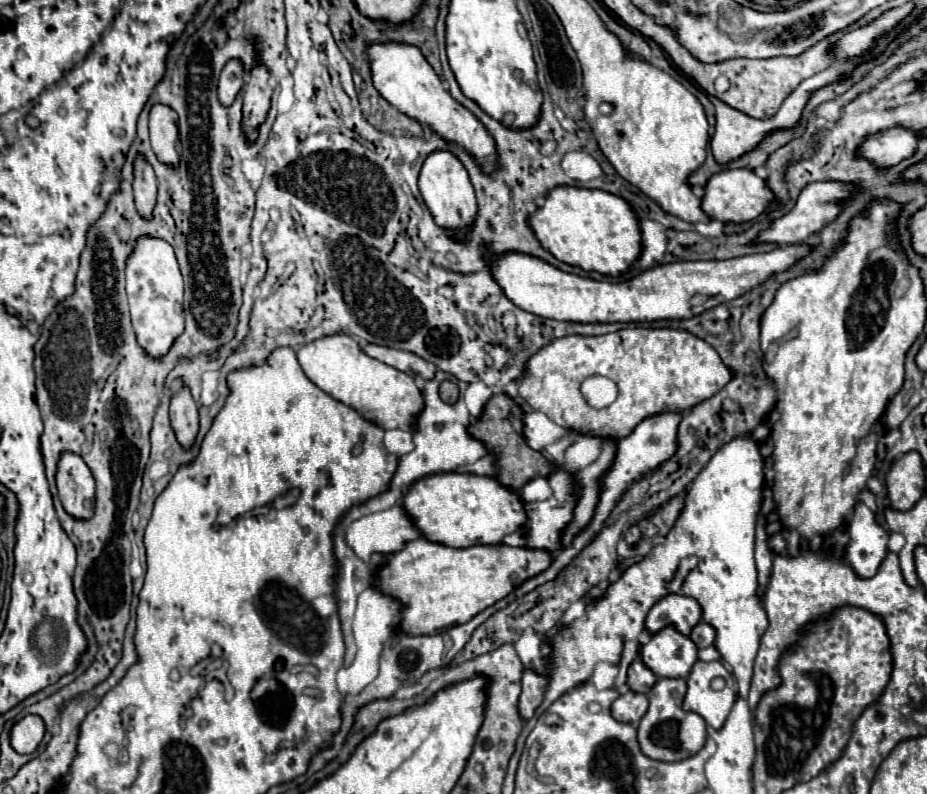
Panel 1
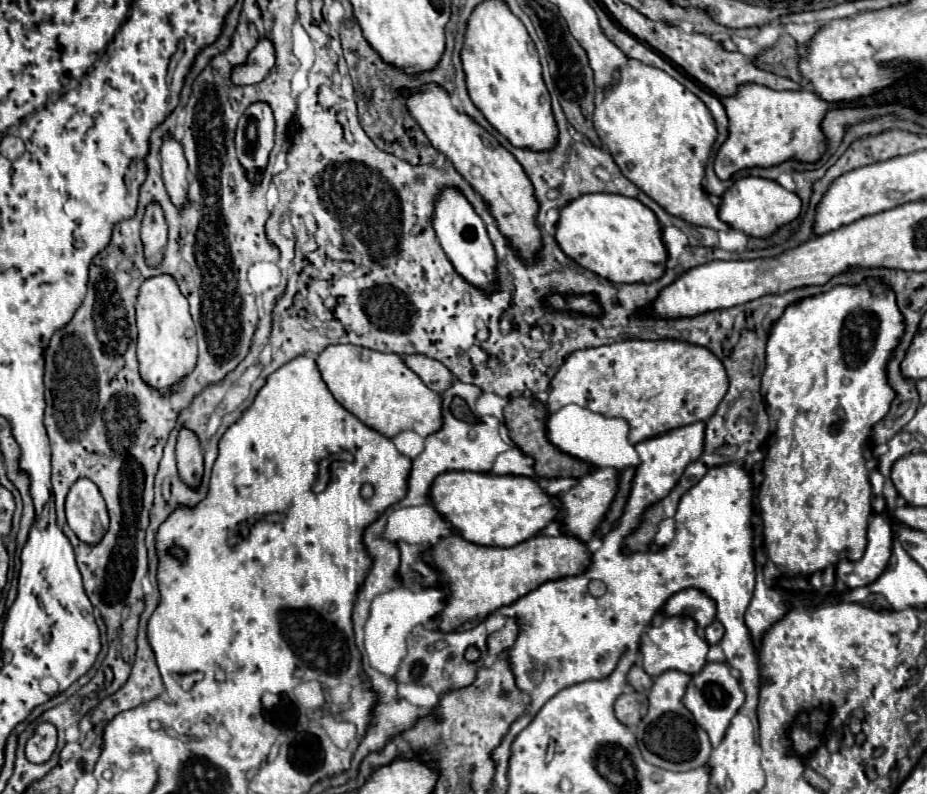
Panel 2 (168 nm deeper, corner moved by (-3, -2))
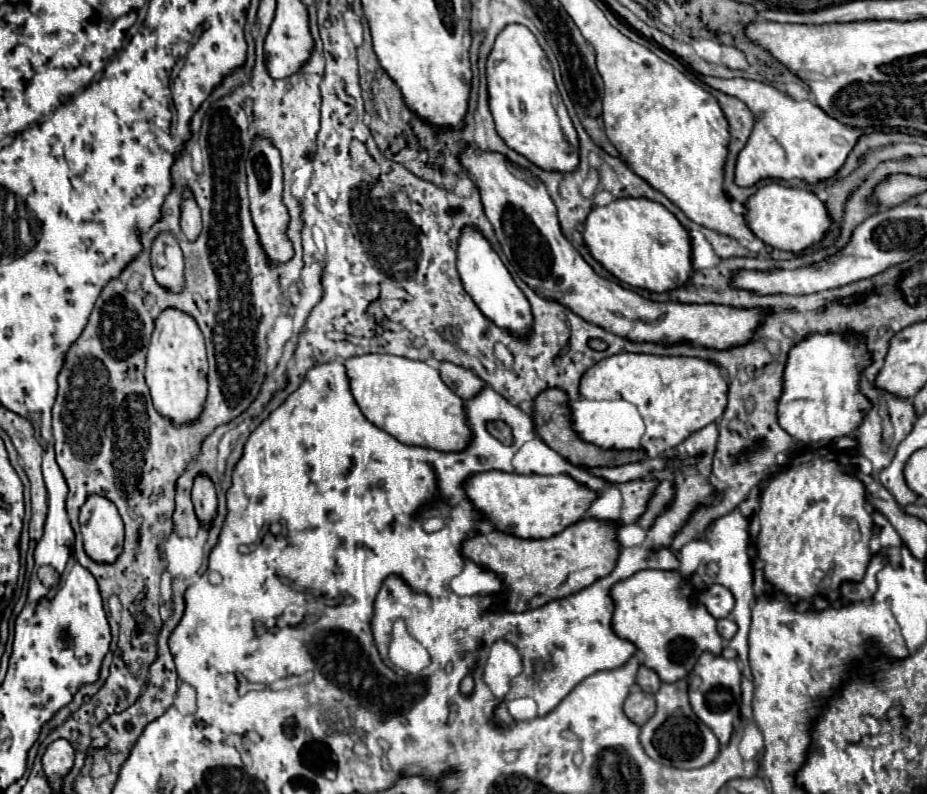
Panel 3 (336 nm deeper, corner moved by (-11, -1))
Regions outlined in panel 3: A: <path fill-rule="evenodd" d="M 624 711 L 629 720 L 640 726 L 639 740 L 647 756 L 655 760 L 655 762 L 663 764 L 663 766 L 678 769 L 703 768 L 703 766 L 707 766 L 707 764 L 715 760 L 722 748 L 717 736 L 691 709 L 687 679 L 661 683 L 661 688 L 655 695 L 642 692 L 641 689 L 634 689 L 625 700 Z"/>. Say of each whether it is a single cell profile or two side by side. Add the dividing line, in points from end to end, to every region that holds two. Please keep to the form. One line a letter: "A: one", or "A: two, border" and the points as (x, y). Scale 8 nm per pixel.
A: two, border (655, 695), (655, 711), (641, 727)

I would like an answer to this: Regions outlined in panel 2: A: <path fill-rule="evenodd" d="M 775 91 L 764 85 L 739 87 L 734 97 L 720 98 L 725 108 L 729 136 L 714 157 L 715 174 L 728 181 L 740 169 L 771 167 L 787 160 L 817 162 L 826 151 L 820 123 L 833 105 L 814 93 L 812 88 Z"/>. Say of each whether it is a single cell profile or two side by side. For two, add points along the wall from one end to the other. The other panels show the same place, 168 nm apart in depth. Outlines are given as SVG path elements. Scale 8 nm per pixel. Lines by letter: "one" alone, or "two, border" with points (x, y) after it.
A: one

